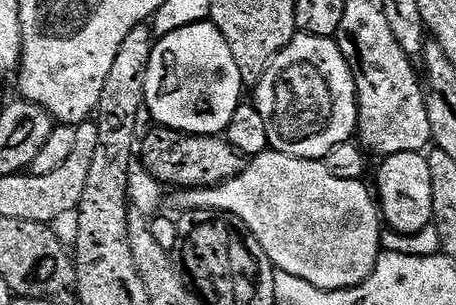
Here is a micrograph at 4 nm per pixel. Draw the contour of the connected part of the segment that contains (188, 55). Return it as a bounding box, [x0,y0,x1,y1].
[143,21,243,135]

